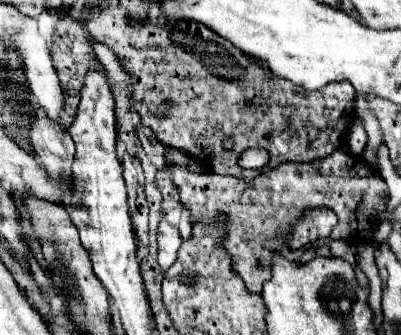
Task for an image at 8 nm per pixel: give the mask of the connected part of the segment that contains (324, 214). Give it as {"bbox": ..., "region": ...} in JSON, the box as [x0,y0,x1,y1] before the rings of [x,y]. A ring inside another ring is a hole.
{"bbox":[289,208,337,248],"region":[[[315,208],[309,214],[303,216],[303,220],[299,220],[291,232],[293,238],[289,238],[289,246],[291,248],[301,248],[309,242],[315,242],[319,238],[327,238],[331,234],[331,230],[337,224],[337,216],[333,210],[329,208]]]}

